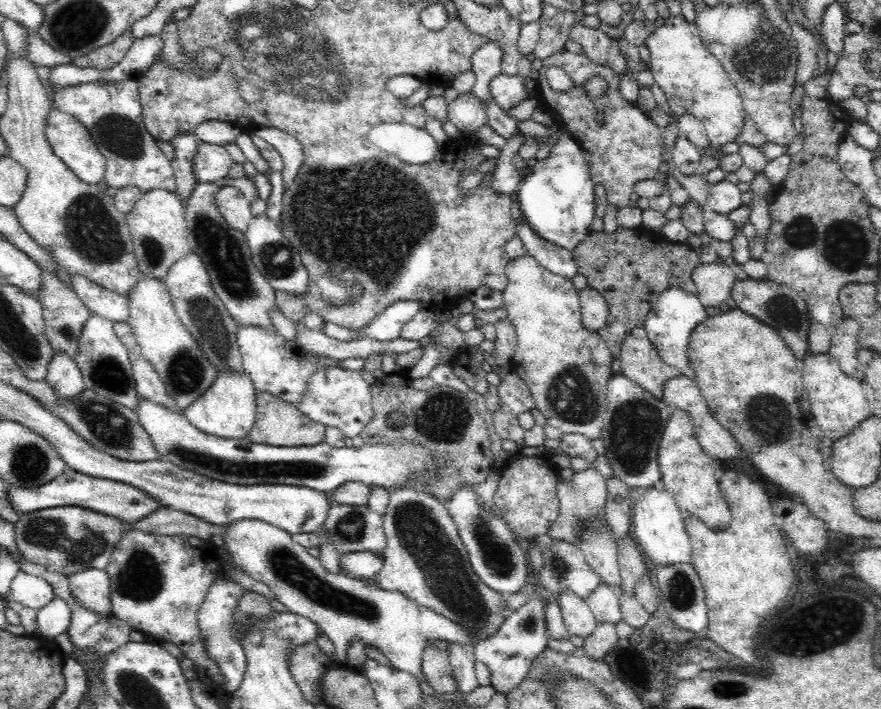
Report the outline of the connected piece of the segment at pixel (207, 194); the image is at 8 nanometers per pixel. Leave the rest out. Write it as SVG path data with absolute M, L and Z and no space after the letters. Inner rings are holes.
M228 176L211 183L194 184L192 194L184 200L186 204L183 204L187 241L191 246L191 251L202 259L215 293L225 304L237 325L256 326L274 331L270 317L268 317L268 310L276 306L274 300L276 291L254 267L244 233L232 228L225 221L215 201L218 189L226 186L230 179Z

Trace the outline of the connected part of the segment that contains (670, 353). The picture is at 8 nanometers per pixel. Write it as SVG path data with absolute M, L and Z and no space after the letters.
M680 287L667 288L655 300L643 325L648 332L650 343L656 348L666 365L676 368L681 374L692 379L695 378L695 374L690 367L688 346L692 331L701 322L707 320L708 316L704 307L695 294L690 294Z

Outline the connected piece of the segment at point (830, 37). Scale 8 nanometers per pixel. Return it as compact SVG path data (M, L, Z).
M837 1L826 6L820 22L820 34L830 52L842 57L844 48L844 25L847 21L843 4Z

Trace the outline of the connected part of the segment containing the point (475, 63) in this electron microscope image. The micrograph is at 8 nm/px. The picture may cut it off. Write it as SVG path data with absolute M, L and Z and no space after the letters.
M484 43L470 56L470 71L476 77L475 85L470 94L480 101L480 105L487 109L489 100L489 82L496 74L501 73L502 51L496 43Z

